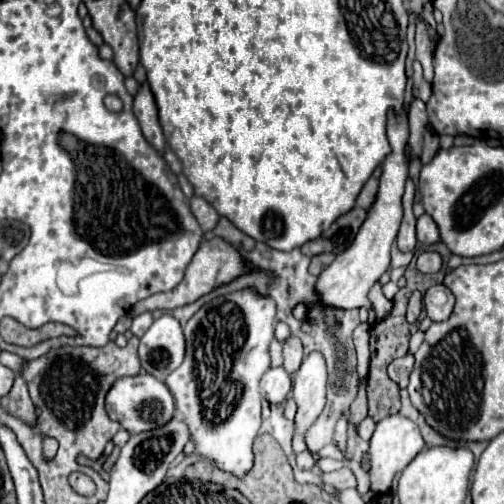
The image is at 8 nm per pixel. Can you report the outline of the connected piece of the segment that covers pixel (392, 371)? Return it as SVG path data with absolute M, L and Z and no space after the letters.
M407 354L403 358L395 358L389 366L387 366L387 374L389 378L399 386L399 388L405 388L407 386L407 380L409 380L409 374L413 370L413 356Z

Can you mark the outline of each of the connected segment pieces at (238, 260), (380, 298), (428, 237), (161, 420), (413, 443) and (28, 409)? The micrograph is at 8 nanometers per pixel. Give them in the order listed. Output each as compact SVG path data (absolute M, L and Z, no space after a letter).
M215 236L211 238L209 242L203 242L197 250L197 254L193 256L191 264L187 266L187 272L185 272L185 278L183 282L169 290L169 292L161 292L161 294L153 294L141 302L137 302L133 308L131 308L131 316L139 316L143 312L153 312L153 310L173 310L173 308L179 308L179 306L185 306L185 304L191 304L195 300L199 300L201 296L209 294L211 290L227 284L227 282L233 282L235 278L247 274L247 270L251 270L251 266L247 266L247 262L243 262L243 256L229 244L225 242L223 238Z
M375 282L373 288L369 290L369 300L371 300L371 304L373 304L375 312L377 312L377 320L381 320L391 310L391 302L383 296L379 282Z
M423 214L419 220L417 220L417 240L425 246L431 246L435 242L439 242L439 228L435 226L433 218L429 214Z
M137 374L137 376L119 378L113 384L113 388L107 394L105 408L111 420L117 420L127 432L139 434L171 422L171 418L175 416L175 398L171 390L167 390L167 384L163 380L151 374Z
M399 414L387 416L381 422L377 422L377 428L373 432L371 438L371 450L369 450L369 460L371 460L371 490L377 494L385 494L391 488L391 480L395 474L399 474L421 450L423 450L423 438L421 432L417 428L415 422L411 422L409 418L403 418Z
M17 374L17 378L15 378L15 384L13 384L11 392L1 398L1 408L3 408L7 414L23 420L27 426L37 426L35 406L33 406L31 398L29 398L27 384L25 384L25 380L23 380L19 374Z

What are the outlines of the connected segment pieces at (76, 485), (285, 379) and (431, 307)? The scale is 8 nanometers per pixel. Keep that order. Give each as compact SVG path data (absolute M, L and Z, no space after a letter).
M75 472L69 476L69 484L71 488L77 492L77 494L83 494L83 496L91 496L95 492L95 484L93 480L87 476L87 474L81 474L81 472Z
M283 366L269 368L263 374L263 378L261 378L261 392L263 392L263 398L269 404L281 404L281 402L285 402L289 390L291 390L291 378L283 370Z
M435 284L425 292L423 306L427 310L427 316L433 322L441 322L451 316L453 306L455 306L455 296L451 294L451 290L445 284Z

